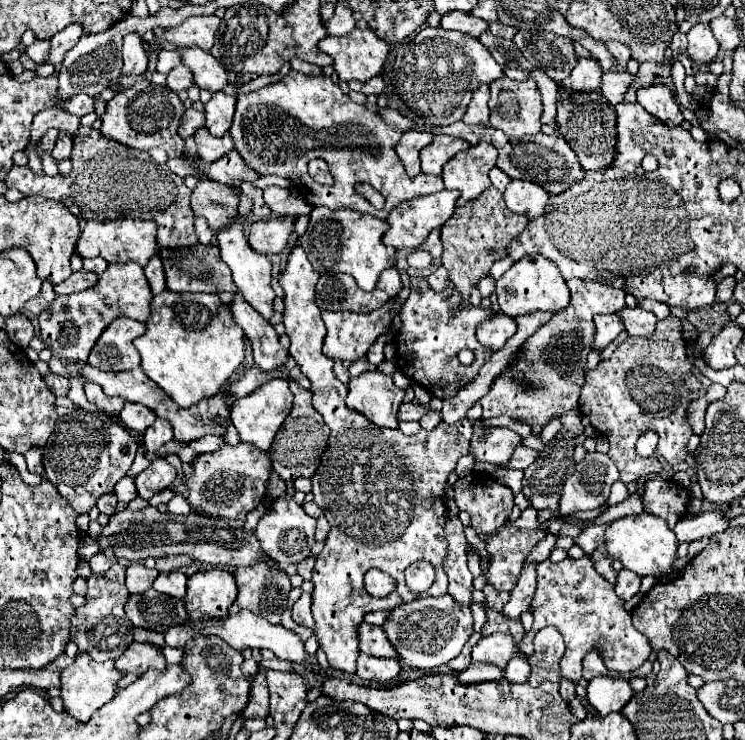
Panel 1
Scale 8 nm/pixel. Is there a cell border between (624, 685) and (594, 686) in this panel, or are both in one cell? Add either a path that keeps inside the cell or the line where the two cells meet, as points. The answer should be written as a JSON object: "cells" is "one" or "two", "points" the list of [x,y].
{"cells":"one","points":[[616,686]]}

